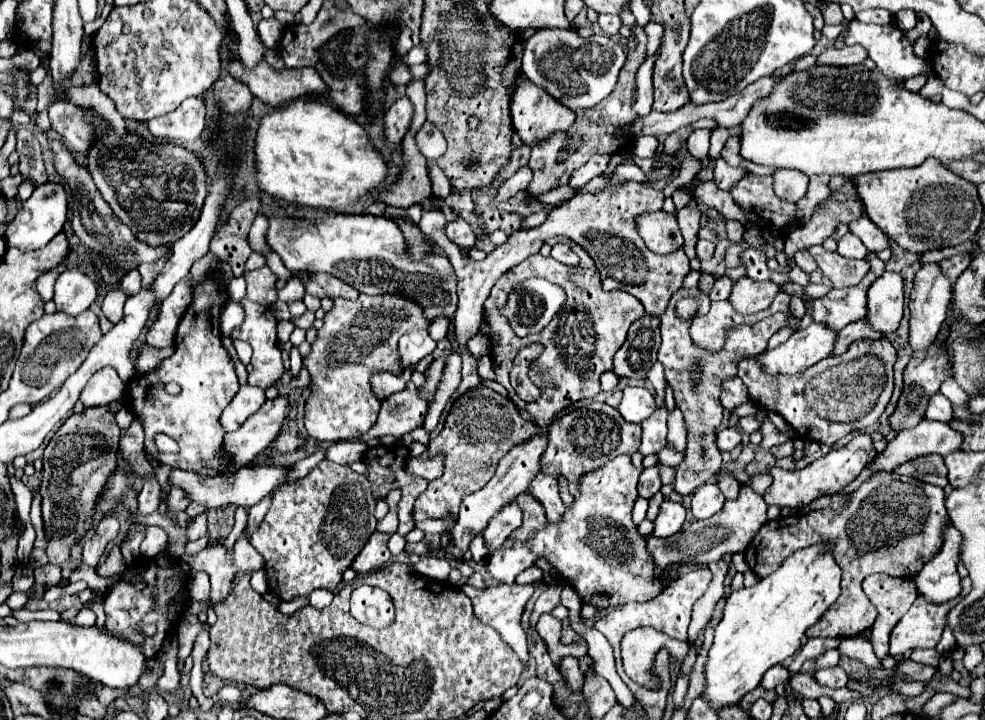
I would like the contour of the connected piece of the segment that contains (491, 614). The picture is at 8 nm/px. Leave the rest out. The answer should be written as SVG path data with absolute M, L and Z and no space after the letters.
M513 583L513 585L495 585L495 587L487 587L487 589L475 589L471 585L463 585L461 591L471 599L475 615L485 625L491 625L493 629L499 631L502 639L511 646L522 663L528 661L527 636L525 631L521 629L521 615L523 615L525 603L529 601L529 597L535 591L535 585L517 585L517 583Z

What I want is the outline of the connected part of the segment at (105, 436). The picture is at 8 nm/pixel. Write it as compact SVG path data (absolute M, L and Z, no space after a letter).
M109 405L85 407L83 413L69 415L45 447L43 483L39 493L43 497L45 535L49 539L47 557L51 563L63 565L67 559L71 559L71 545L81 541L91 529L95 503L105 487L105 481L117 467L119 437L121 431Z

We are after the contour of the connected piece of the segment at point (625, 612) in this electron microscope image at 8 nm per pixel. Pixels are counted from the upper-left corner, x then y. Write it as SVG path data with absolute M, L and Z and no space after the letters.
M687 573L683 575L681 579L673 581L659 597L655 597L653 601L647 601L647 603L627 603L623 607L615 607L611 609L609 613L605 613L601 619L595 621L595 629L599 629L607 641L611 643L613 647L613 655L615 655L615 667L617 667L617 673L619 677L625 681L629 679L621 667L621 651L619 651L619 643L623 639L623 635L627 631L633 631L637 627L653 627L655 631L661 631L673 639L679 639L679 641L687 641L687 627L689 627L689 621L691 621L691 607L693 603L707 591L709 583L711 583L711 573Z

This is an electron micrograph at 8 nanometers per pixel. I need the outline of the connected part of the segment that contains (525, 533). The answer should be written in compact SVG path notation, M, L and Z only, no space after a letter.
M523 495L523 499L517 499L517 503L523 509L523 525L517 531L513 531L513 537L515 539L529 539L541 527L547 525L547 517L545 517L541 503L537 503L537 499L533 499L531 495Z

